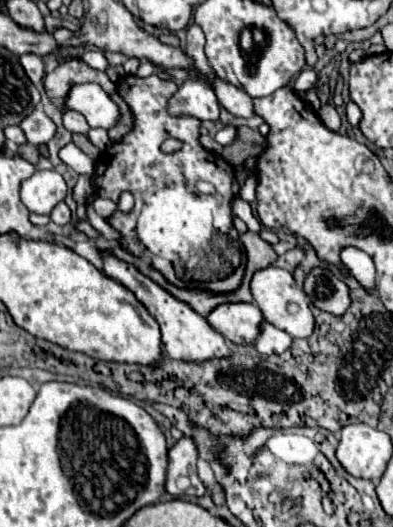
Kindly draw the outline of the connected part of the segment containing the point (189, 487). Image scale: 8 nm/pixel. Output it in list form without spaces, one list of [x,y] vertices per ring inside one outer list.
[[[190,436],[180,438],[168,452],[166,492],[172,496],[204,496],[206,486],[196,474],[198,448]]]

